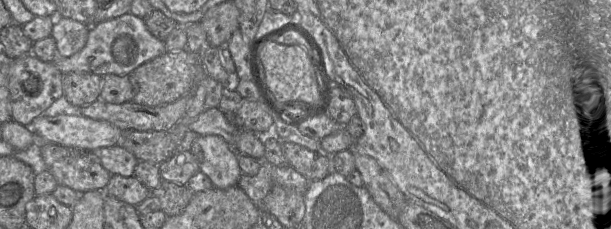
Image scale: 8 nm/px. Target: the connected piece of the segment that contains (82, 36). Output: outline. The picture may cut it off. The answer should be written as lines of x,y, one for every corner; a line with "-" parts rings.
57,16
51,37
56,42
57,57
67,58
79,52
86,44
90,27
70,18

